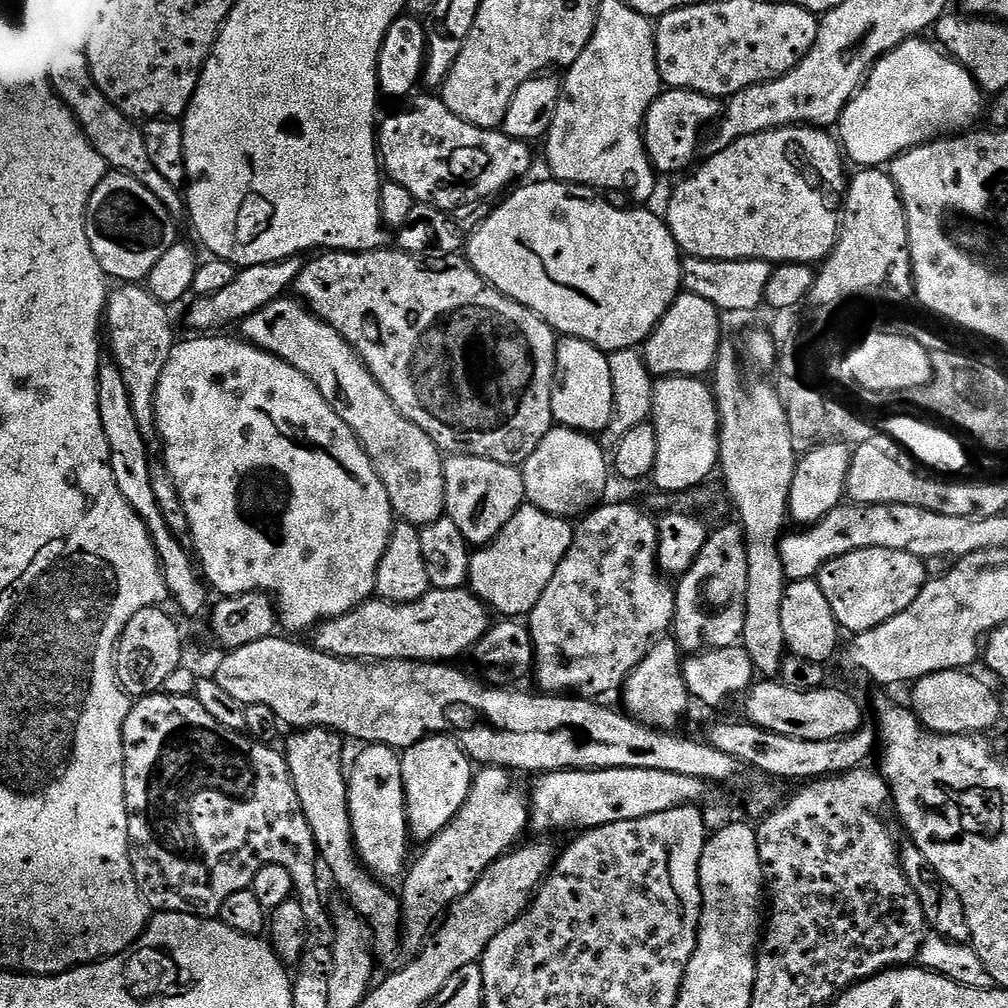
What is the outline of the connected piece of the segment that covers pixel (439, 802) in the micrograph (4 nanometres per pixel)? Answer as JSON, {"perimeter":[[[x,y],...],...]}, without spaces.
{"perimeter":[[[428,736],[414,746],[403,749],[402,778],[404,801],[408,806],[408,824],[413,837],[420,842],[433,840],[462,810],[472,789],[473,761],[460,749],[460,743],[451,736]]]}

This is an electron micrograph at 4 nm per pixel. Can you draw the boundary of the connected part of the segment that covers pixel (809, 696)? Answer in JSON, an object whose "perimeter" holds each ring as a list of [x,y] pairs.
{"perimeter":[[[756,682],[748,689],[742,703],[743,719],[747,723],[774,734],[786,734],[786,738],[806,738],[806,742],[826,742],[826,738],[853,736],[865,723],[859,702],[850,693],[831,686],[803,692],[790,690],[779,682]]]}

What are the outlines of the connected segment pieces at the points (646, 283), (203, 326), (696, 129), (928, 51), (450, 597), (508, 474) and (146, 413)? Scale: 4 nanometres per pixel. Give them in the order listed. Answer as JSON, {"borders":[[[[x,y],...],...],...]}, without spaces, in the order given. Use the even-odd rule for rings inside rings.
{"borders":[[[[555,179],[540,180],[537,184],[524,182],[515,190],[507,193],[505,204],[500,204],[480,225],[476,228],[476,233],[468,240],[468,252],[466,259],[471,264],[473,270],[487,283],[493,284],[495,288],[504,296],[508,296],[514,302],[534,310],[557,334],[561,337],[573,336],[582,338],[594,346],[598,346],[603,352],[609,354],[627,348],[639,349],[647,340],[648,335],[658,326],[658,322],[670,310],[677,296],[682,291],[682,281],[684,279],[684,266],[682,263],[682,253],[680,247],[676,245],[675,238],[663,219],[660,220],[652,212],[643,212],[643,207],[636,206],[633,212],[627,212],[624,208],[615,208],[612,204],[607,204],[604,200],[599,200],[597,193],[591,188],[584,188],[581,184],[566,184],[557,182]]],[[[300,258],[291,260],[279,260],[277,264],[263,264],[262,266],[250,266],[239,269],[238,275],[226,290],[213,296],[202,296],[193,299],[192,309],[188,312],[188,320],[200,334],[212,334],[217,330],[224,330],[227,324],[235,325],[242,322],[247,316],[253,316],[258,310],[270,306],[274,301],[281,299],[284,292],[293,287],[305,261]]],[[[668,88],[661,91],[656,101],[650,106],[650,110],[644,119],[644,145],[648,151],[648,156],[652,160],[652,166],[657,173],[680,172],[688,164],[688,159],[696,152],[696,147],[700,144],[700,135],[704,132],[707,124],[715,125],[722,115],[722,104],[715,96],[698,94],[682,90],[681,88]]],[[[913,38],[898,45],[894,51],[887,52],[869,72],[868,79],[840,116],[838,143],[845,157],[851,163],[853,160],[857,164],[857,169],[883,169],[911,148],[931,144],[933,140],[959,136],[975,129],[976,119],[983,112],[985,115],[986,96],[977,86],[974,77],[935,43],[927,44],[924,38]]],[[[467,587],[432,588],[422,599],[409,604],[392,604],[379,598],[365,600],[346,615],[317,624],[314,647],[343,660],[456,662],[463,652],[475,649],[493,623],[488,605]]],[[[449,455],[444,461],[444,477],[446,478],[446,496],[448,506],[446,514],[462,530],[462,538],[466,538],[469,545],[483,546],[491,544],[496,535],[504,529],[506,522],[514,518],[514,514],[526,503],[524,495],[524,474],[517,465],[490,462],[490,458],[477,456]]],[[[128,282],[111,293],[108,297],[108,307],[106,309],[106,328],[112,331],[112,352],[114,363],[120,369],[120,373],[126,378],[126,388],[132,395],[132,405],[134,414],[142,422],[148,422],[154,416],[154,401],[158,384],[162,378],[162,370],[170,358],[172,349],[177,343],[178,336],[172,333],[172,320],[168,317],[169,309],[154,294],[149,292],[147,287],[136,282]]]]}

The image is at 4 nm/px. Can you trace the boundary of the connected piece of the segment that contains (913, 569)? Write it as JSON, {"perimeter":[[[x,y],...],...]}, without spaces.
{"perimeter":[[[854,550],[842,558],[834,558],[822,566],[818,577],[822,594],[834,610],[836,623],[845,633],[855,634],[874,630],[882,622],[902,614],[914,598],[923,590],[930,577],[925,564],[919,556],[906,554],[902,550]]]}

